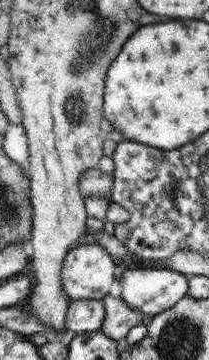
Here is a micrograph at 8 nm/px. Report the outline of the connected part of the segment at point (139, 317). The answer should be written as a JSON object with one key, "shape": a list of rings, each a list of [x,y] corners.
{"shape":[[[107,295],[103,300],[106,314],[99,330],[115,341],[124,341],[131,327],[141,323],[147,324],[151,319],[151,315],[144,315],[143,311],[137,311],[121,298]]]}

